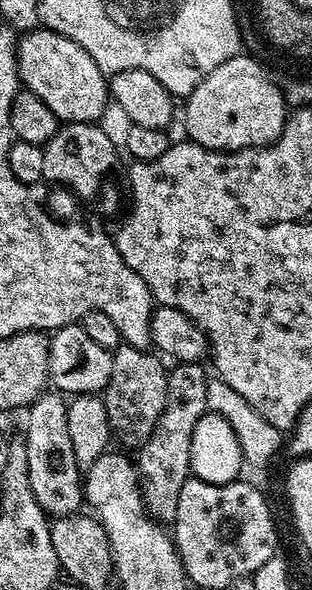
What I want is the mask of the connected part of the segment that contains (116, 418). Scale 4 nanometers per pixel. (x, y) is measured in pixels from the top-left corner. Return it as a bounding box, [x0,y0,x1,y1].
[102,343,168,449]

